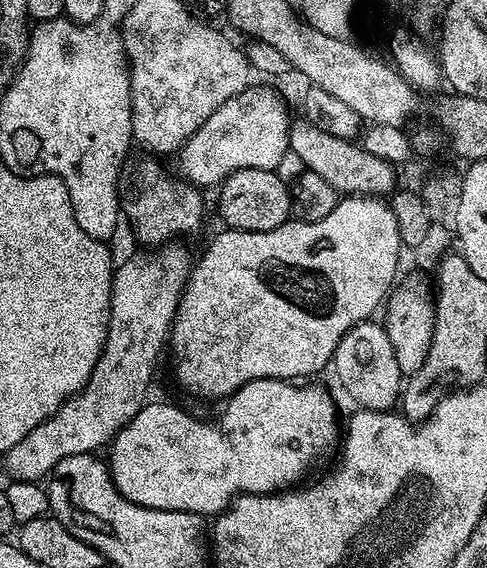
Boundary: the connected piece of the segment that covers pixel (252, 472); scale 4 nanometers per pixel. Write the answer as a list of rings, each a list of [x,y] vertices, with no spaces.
[[[255,379],[250,381],[238,388],[233,395],[228,396],[223,404],[223,407],[225,406],[224,412],[221,413],[220,420],[217,423],[207,423],[204,419],[195,419],[194,416],[187,415],[182,408],[175,407],[172,403],[145,402],[142,410],[112,438],[111,444],[107,448],[106,462],[114,485],[120,490],[122,497],[126,497],[126,501],[134,501],[134,505],[142,505],[150,509],[162,509],[163,511],[189,511],[201,517],[219,515],[239,495],[270,495],[277,491],[287,491],[295,488],[305,478],[303,475],[311,469],[312,462],[315,459],[322,458],[332,446],[332,450],[337,446],[338,436],[342,431],[341,420],[340,423],[336,420],[335,401],[320,387],[304,386],[308,385],[301,385],[299,382],[283,379]]]

